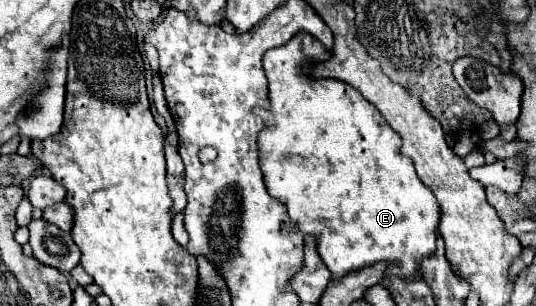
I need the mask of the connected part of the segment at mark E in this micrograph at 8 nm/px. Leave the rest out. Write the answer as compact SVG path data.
M296 33L296 37L292 37L286 45L282 47L274 47L264 55L264 73L268 79L268 99L270 99L270 109L262 111L262 117L266 121L266 127L258 133L258 143L260 143L260 167L264 171L264 181L268 187L268 193L280 201L284 201L286 205L286 213L290 219L294 219L294 227L284 227L282 233L290 233L290 231L298 231L304 237L312 237L316 243L316 251L320 255L320 259L324 261L324 265L330 269L332 273L332 281L342 279L344 275L352 273L352 271L360 271L364 267L370 267L374 263L388 263L386 271L384 271L384 279L422 279L422 261L430 255L434 255L436 251L436 237L438 237L438 225L440 225L440 207L438 201L434 197L434 193L418 179L412 159L404 157L400 153L400 135L396 131L390 129L390 125L386 125L384 117L378 113L378 109L364 99L364 95L354 89L352 85L338 81L338 79L310 79L308 73L304 73L300 69L300 63L304 63L306 59L318 59L324 61L328 59L330 53L324 51L324 47L320 45L320 41L316 43L312 35L308 33Z

